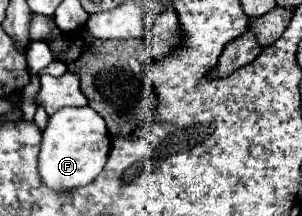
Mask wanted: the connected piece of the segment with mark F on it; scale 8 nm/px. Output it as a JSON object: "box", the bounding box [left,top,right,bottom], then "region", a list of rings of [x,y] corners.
{"box":[39,108,111,192],"region":[[[61,108],[51,118],[43,130],[43,142],[39,152],[39,176],[41,182],[55,192],[69,192],[91,184],[103,170],[111,150],[111,136],[107,132],[105,120],[91,110],[83,108]]]}

